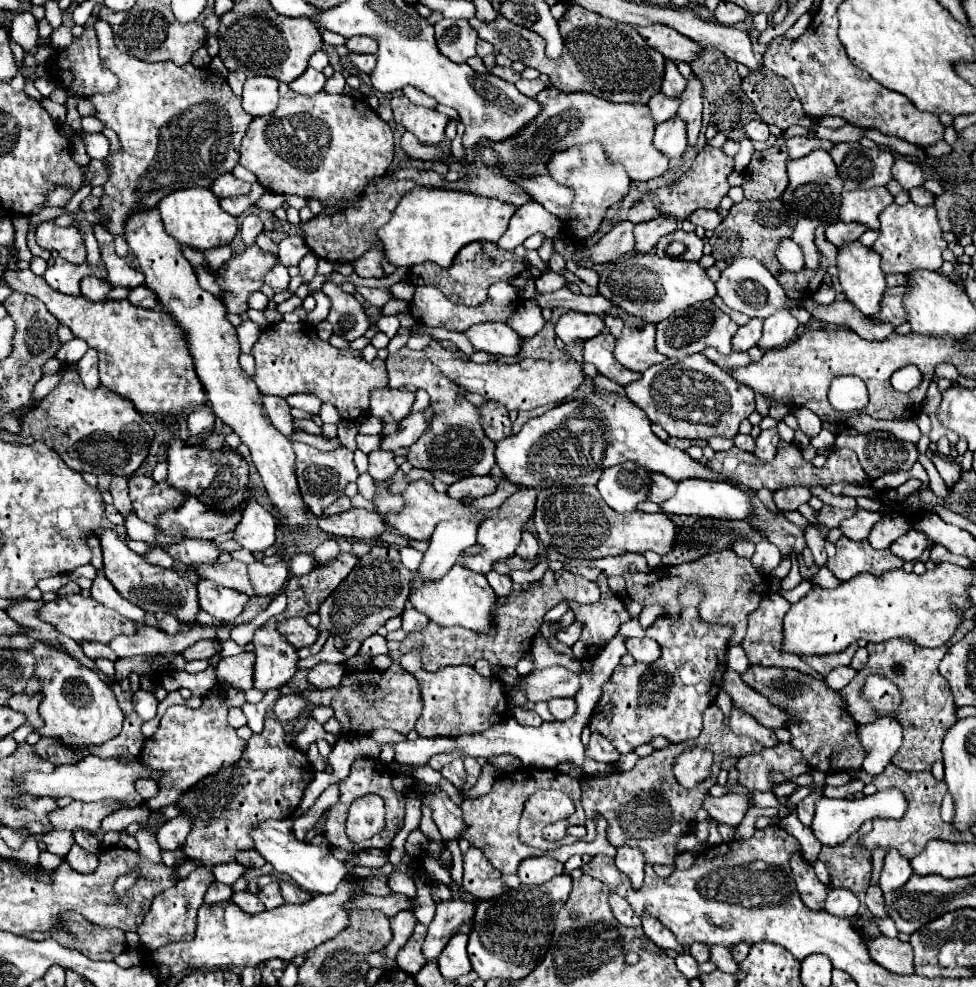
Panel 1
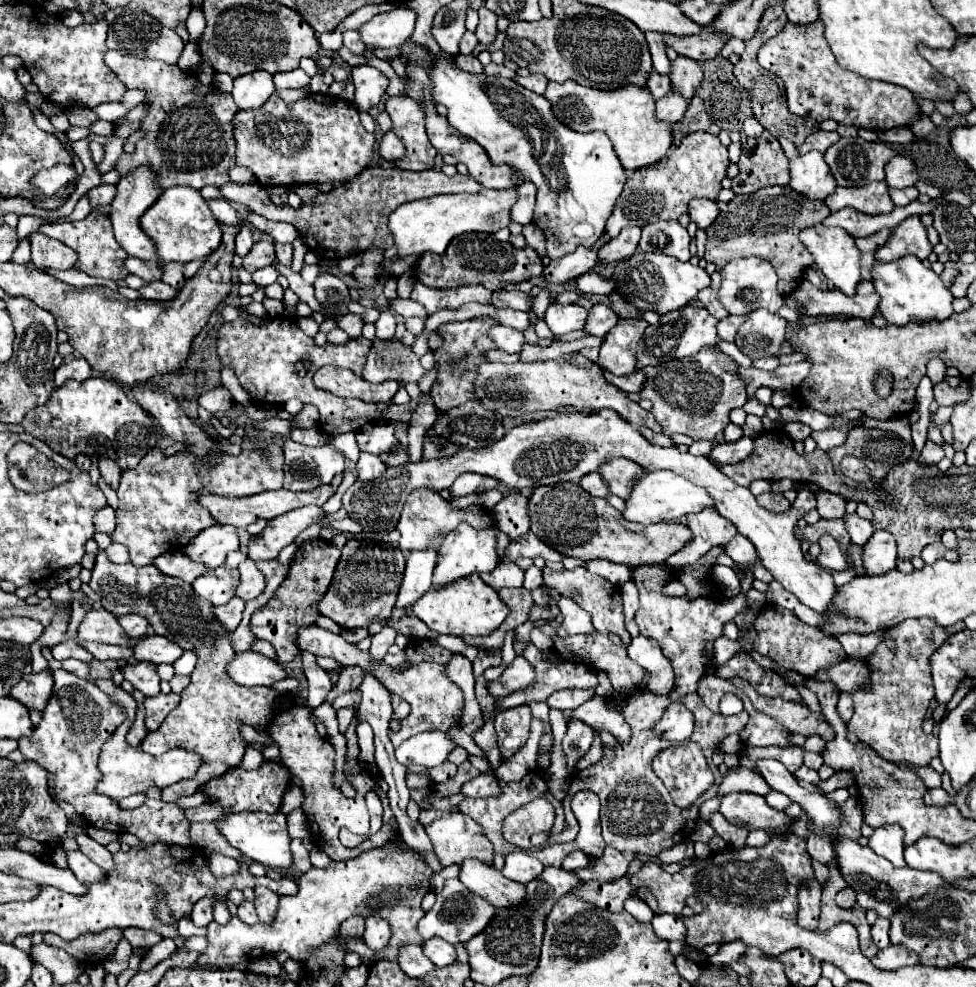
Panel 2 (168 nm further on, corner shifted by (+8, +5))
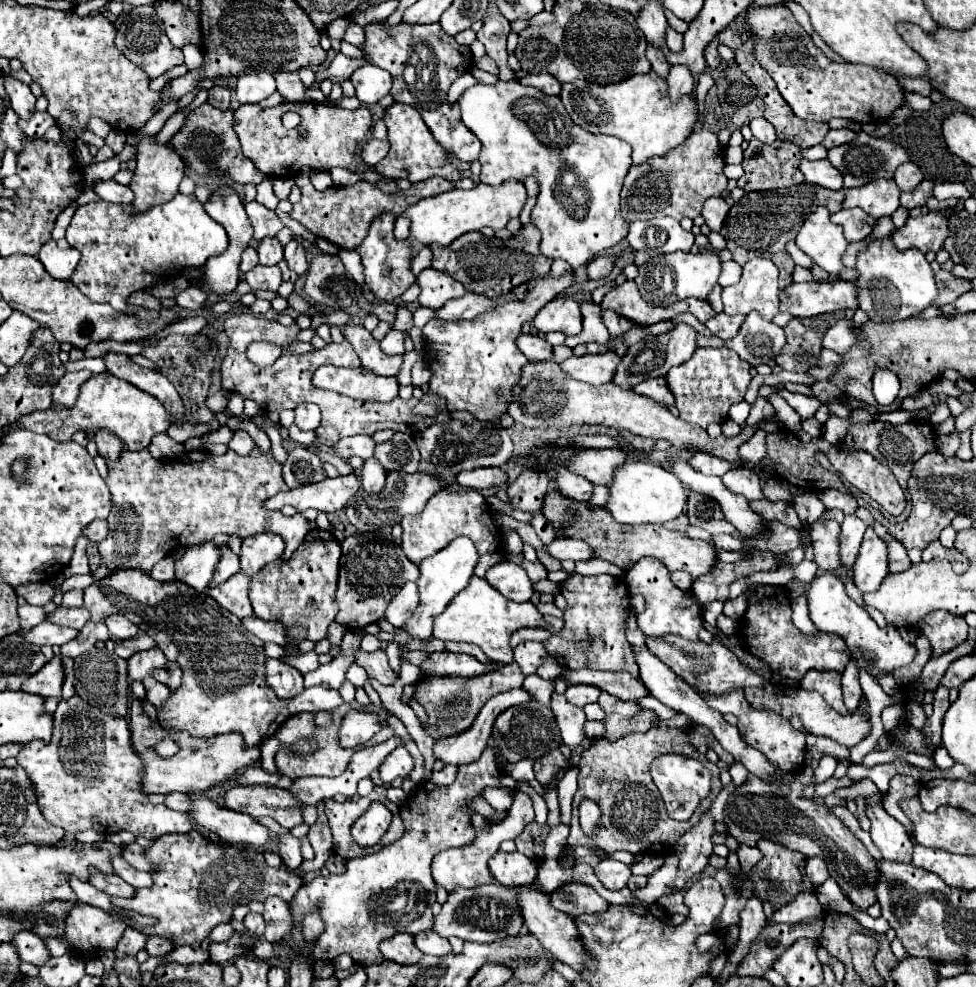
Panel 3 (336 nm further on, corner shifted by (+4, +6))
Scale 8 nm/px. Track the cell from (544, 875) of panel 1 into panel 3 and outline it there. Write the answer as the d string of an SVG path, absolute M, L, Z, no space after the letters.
M497 852L489 860L489 870L503 886L527 886L535 882L539 862L521 852Z

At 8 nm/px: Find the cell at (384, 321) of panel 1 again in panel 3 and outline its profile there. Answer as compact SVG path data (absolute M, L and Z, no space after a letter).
M391 328L391 330L387 332L387 336L381 340L381 350L383 350L385 354L403 354L403 352L405 352L405 348L403 348L403 338L405 338L403 332Z

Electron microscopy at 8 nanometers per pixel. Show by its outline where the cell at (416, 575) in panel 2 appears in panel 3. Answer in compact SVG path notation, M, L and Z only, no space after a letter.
M407 582L399 594L391 600L387 612L385 612L385 620L389 620L393 626L403 626L417 610L419 606L419 590L417 590L417 582Z

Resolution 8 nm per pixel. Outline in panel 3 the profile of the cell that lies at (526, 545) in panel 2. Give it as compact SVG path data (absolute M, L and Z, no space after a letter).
M555 538L551 544L543 546L545 552L549 552L555 560L589 560L593 558L593 550L589 550L589 546L585 546L585 542L575 540L575 538Z

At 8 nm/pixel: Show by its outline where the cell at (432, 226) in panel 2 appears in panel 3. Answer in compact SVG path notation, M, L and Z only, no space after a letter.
M479 182L473 190L453 190L447 194L439 194L433 198L423 198L421 202L409 206L405 210L405 218L411 220L411 238L421 244L441 244L449 246L455 238L465 232L481 230L485 226L493 230L501 230L507 226L511 218L517 218L527 200L525 186L521 182L503 182L499 186L489 186Z

